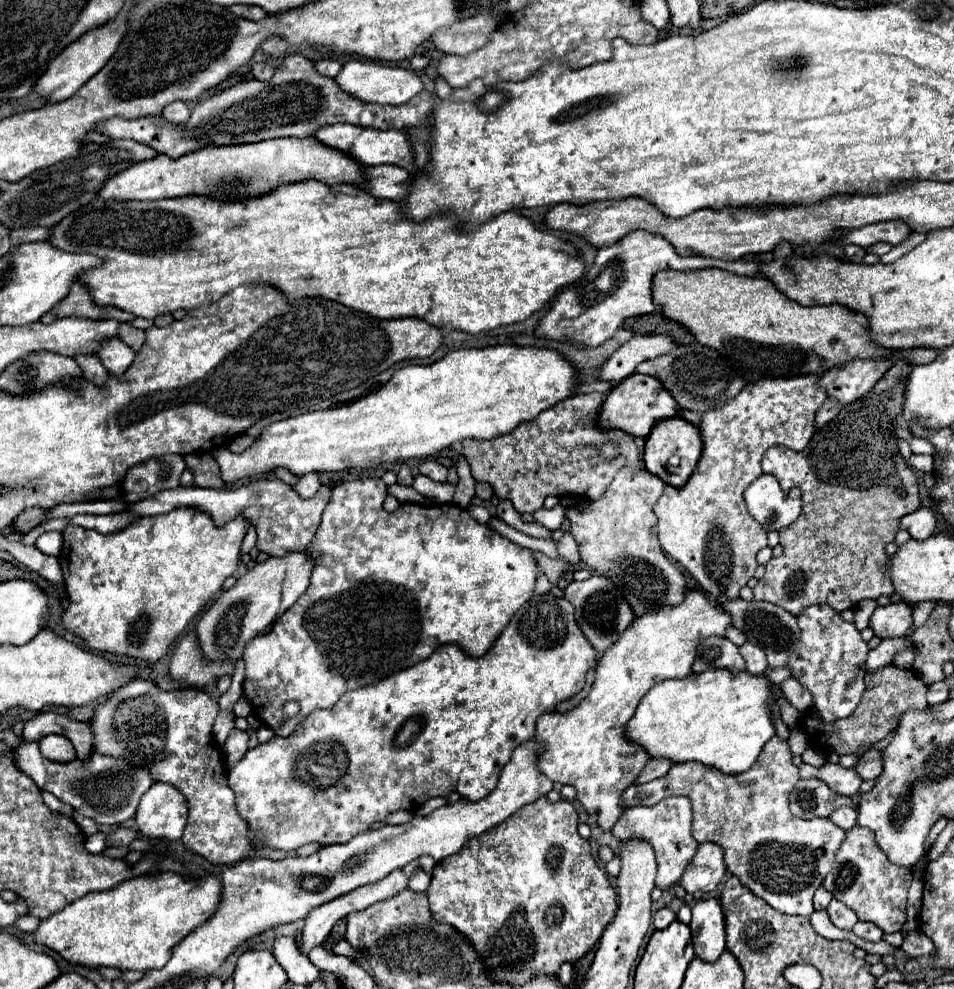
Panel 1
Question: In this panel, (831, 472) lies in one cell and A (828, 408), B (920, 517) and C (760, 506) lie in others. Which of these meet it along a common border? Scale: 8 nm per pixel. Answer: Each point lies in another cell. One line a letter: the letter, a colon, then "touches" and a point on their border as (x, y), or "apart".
A: touches (831, 419)
B: touches (906, 514)
C: touches (788, 488)

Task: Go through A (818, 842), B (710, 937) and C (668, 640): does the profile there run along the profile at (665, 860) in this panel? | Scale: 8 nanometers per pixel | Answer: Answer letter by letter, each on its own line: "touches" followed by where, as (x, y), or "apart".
A: touches (669, 797)
B: apart
C: touches (617, 819)

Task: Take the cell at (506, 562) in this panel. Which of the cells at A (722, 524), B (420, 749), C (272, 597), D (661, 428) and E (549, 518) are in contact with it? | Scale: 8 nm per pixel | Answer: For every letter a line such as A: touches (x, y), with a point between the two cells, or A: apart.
A: apart
B: touches (409, 667)
C: touches (289, 607)
D: apart
E: apart

